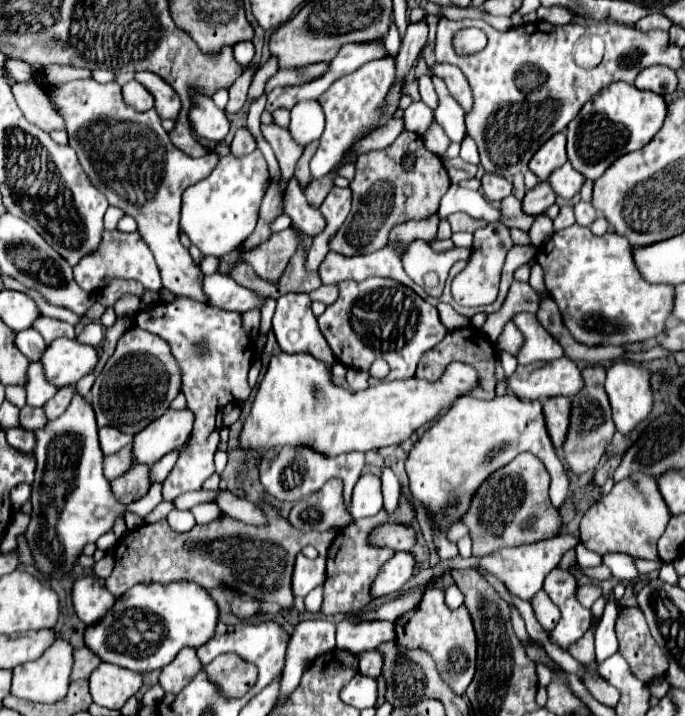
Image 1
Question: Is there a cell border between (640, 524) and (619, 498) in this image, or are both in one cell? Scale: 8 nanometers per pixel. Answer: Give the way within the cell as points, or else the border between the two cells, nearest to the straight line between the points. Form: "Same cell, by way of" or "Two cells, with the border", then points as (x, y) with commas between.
Same cell, by way of (635, 509)

